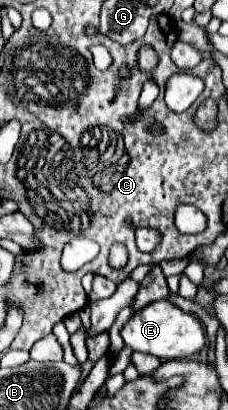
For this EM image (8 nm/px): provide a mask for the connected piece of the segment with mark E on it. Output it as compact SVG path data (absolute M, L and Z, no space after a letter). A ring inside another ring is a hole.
M153 301L147 307L135 311L129 321L121 329L121 337L127 347L133 351L157 355L163 361L171 359L185 359L197 353L205 345L205 333L199 319L191 313L181 311L179 307L171 305L169 301Z

